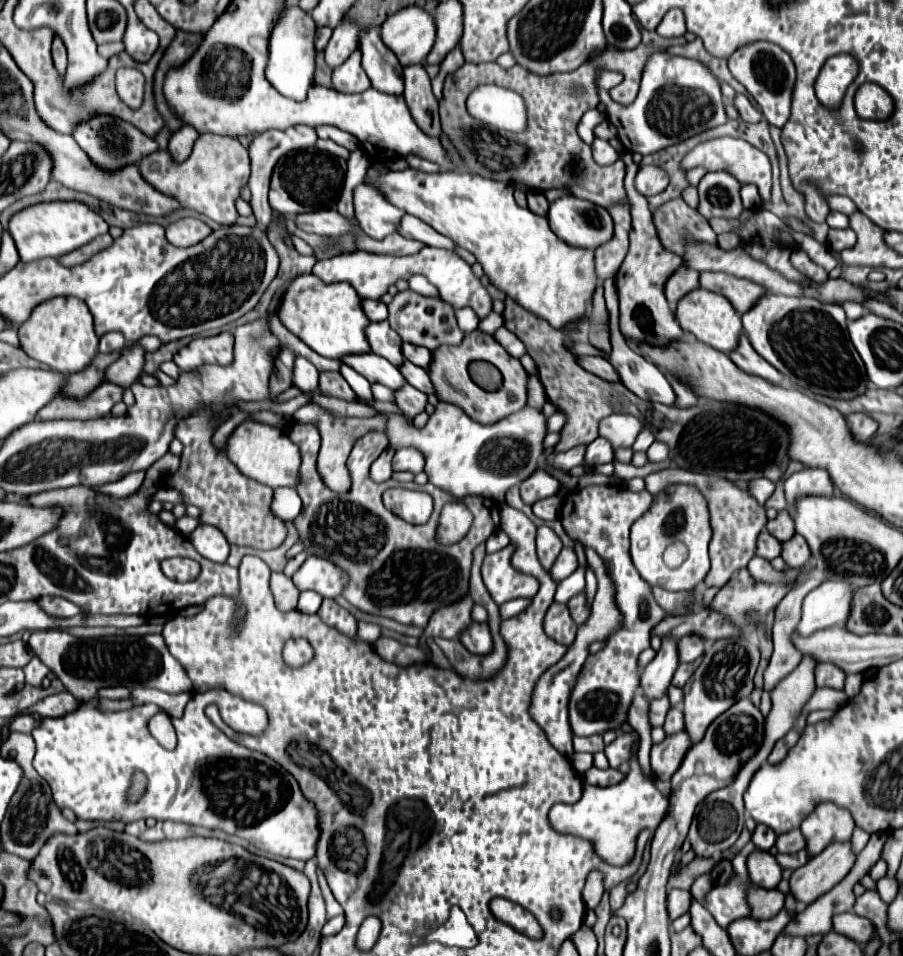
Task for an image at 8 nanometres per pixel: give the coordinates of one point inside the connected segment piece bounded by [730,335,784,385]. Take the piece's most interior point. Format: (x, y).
(744, 357)

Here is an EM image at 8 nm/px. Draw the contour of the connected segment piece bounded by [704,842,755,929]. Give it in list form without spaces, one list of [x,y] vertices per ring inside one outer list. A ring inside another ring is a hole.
[[[749,842],[743,849],[732,859],[734,873],[724,885],[714,885],[706,893],[704,907],[716,917],[716,923],[726,929],[734,919],[738,917],[750,917],[752,909],[748,903],[748,891],[752,887],[748,869],[746,869],[746,857],[755,850],[752,842]]]

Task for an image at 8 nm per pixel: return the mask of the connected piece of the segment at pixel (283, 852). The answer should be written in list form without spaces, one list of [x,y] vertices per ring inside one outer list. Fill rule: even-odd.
[[[216,691],[194,693],[192,703],[188,703],[188,707],[186,707],[186,711],[184,711],[184,717],[182,717],[182,719],[172,719],[172,725],[174,725],[174,729],[176,729],[176,733],[178,733],[178,745],[176,745],[176,749],[172,749],[172,751],[166,751],[164,747],[160,747],[160,745],[152,739],[152,735],[148,733],[148,727],[146,727],[148,719],[158,713],[158,705],[138,705],[138,707],[132,707],[132,709],[128,709],[128,711],[116,711],[116,713],[114,713],[114,711],[112,711],[112,713],[106,711],[106,713],[102,713],[102,711],[96,709],[94,699],[92,699],[92,701],[86,701],[86,703],[82,703],[80,709],[74,711],[74,713],[68,713],[68,715],[62,715],[62,717],[46,717],[46,719],[42,719],[42,723],[32,731],[32,737],[34,737],[34,741],[36,741],[34,769],[36,769],[36,771],[40,773],[40,777],[44,777],[46,783],[50,785],[54,803],[56,803],[60,809],[64,809],[64,807],[72,809],[72,811],[76,813],[76,817],[82,819],[82,821],[124,821],[124,823],[132,823],[132,821],[138,821],[138,819],[154,817],[156,821],[174,821],[174,823],[186,823],[186,825],[200,825],[200,827],[208,827],[208,829],[220,829],[220,831],[224,831],[224,833],[228,833],[228,835],[238,835],[238,837],[246,839],[248,843],[252,843],[256,849],[268,851],[268,853],[272,853],[272,855],[292,857],[292,859],[302,859],[302,861],[312,859],[312,857],[314,857],[316,839],[318,839],[318,835],[320,835],[320,831],[318,831],[318,819],[316,819],[316,809],[314,809],[310,803],[306,803],[306,799],[304,799],[304,795],[302,795],[302,791],[300,791],[296,779],[294,779],[288,771],[284,771],[276,761],[268,759],[266,755],[260,755],[258,751],[252,751],[252,749],[246,749],[246,747],[238,745],[236,741],[228,739],[218,727],[214,727],[214,723],[210,723],[210,719],[206,717],[204,709],[206,709],[208,703],[214,703],[214,699],[216,699]],[[136,771],[144,773],[144,777],[146,777],[146,789],[144,789],[144,795],[142,795],[138,801],[128,801],[128,789],[130,789],[130,785],[132,785],[132,777],[134,777]]]

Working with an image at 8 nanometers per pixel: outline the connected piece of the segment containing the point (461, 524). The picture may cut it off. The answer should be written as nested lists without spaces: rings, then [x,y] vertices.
[[[450,503],[440,515],[440,543],[456,543],[467,534],[473,522],[473,516],[465,512],[462,505]]]

